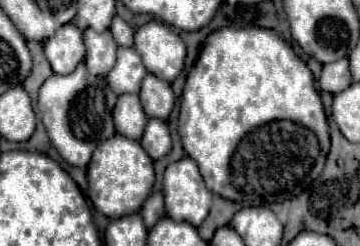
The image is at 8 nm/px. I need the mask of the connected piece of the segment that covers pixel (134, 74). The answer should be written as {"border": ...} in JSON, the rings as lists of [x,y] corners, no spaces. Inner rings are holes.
{"border":[[[118,47],[118,61],[112,67],[112,71],[106,75],[108,85],[116,95],[122,93],[138,93],[140,83],[146,75],[146,67],[142,65],[140,55],[132,47]]]}

